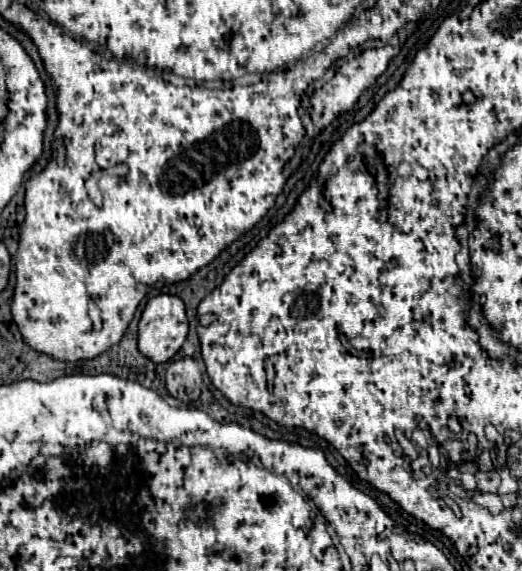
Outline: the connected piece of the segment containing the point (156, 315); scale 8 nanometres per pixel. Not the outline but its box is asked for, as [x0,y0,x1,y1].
[139,294,189,364]

